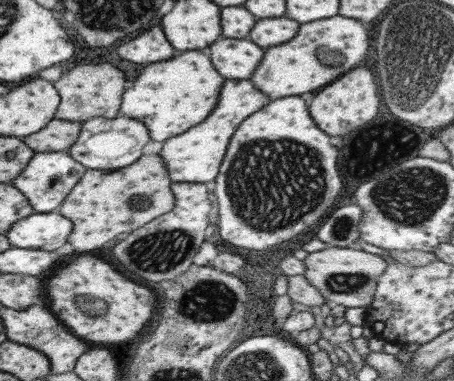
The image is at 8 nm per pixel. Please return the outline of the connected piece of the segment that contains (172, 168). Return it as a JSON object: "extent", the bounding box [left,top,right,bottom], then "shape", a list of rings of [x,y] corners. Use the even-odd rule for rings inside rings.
{"extent":[160,80,270,183],"shape":[[[224,80],[212,114],[208,114],[208,118],[202,120],[198,126],[192,126],[190,130],[185,130],[176,138],[166,140],[166,144],[162,146],[160,156],[162,156],[161,160],[164,160],[164,168],[171,182],[205,183],[214,180],[214,176],[218,174],[218,166],[224,156],[226,144],[230,140],[230,134],[246,116],[266,106],[266,102],[270,100],[262,92],[258,92],[250,82]]]}

